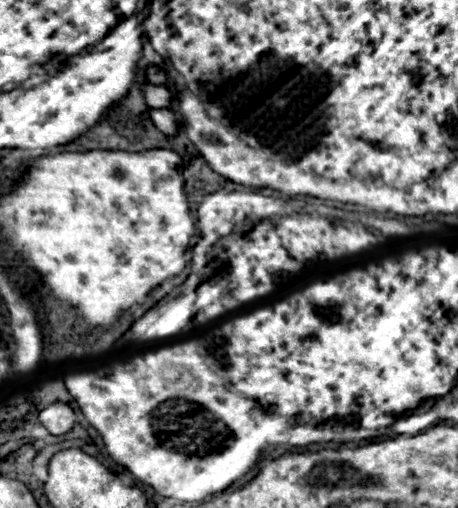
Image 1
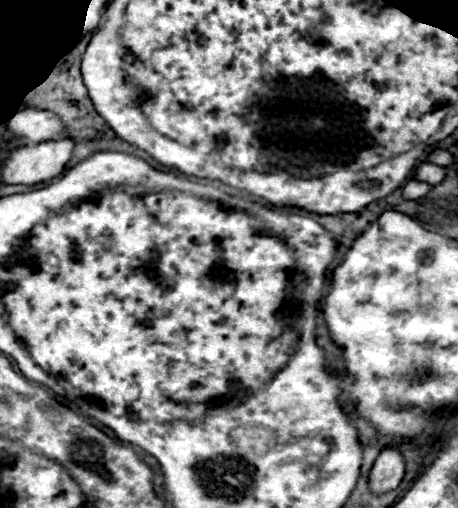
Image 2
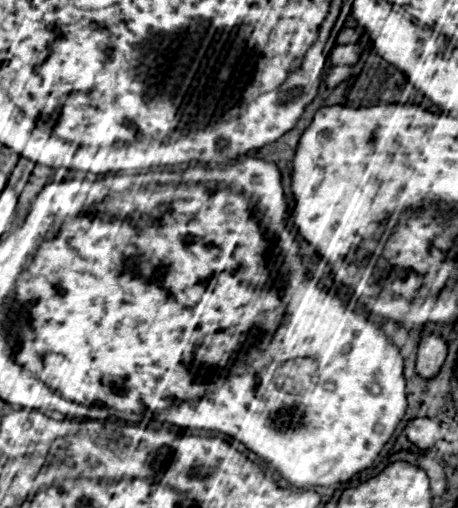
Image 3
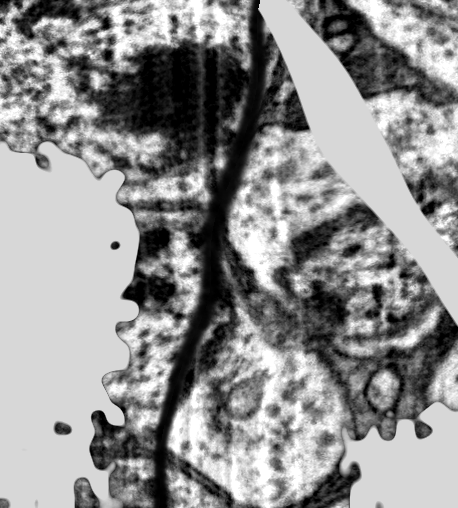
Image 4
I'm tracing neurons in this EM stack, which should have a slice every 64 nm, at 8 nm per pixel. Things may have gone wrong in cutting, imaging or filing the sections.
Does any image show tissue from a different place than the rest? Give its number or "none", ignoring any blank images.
none

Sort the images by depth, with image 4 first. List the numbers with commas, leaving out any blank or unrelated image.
4, 3, 2, 1

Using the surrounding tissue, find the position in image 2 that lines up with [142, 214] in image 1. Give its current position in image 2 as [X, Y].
[390, 280]

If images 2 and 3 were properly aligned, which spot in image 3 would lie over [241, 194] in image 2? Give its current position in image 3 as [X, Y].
[177, 162]

